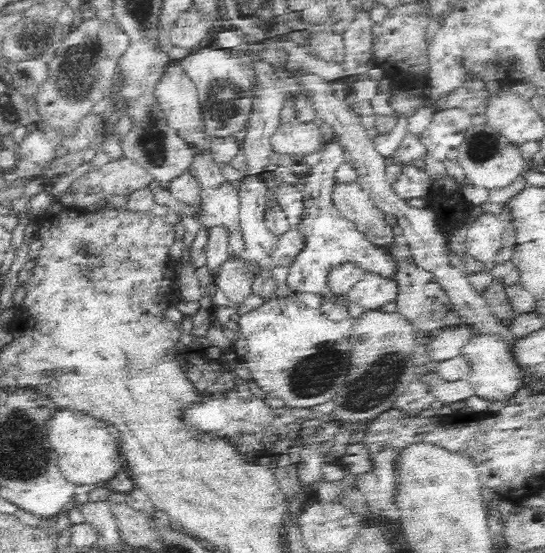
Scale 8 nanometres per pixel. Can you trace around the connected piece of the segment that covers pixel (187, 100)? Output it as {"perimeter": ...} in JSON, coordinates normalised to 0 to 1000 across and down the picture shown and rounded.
{"perimeter":[[[310,116],[297,139],[288,146],[279,168],[286,190],[305,206],[308,228],[317,231],[345,264],[382,266],[376,226],[371,221],[371,195],[363,183],[365,166],[336,123]]]}

